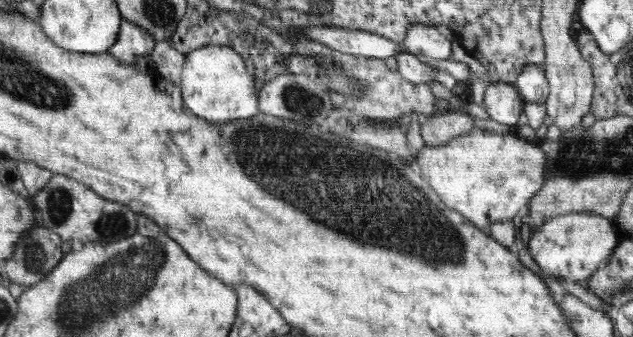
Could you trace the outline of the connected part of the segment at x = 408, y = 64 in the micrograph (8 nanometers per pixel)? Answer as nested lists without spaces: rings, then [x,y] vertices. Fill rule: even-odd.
[[[403,53],[395,56],[397,59],[397,71],[404,79],[407,79],[413,84],[433,84],[440,82],[443,86],[452,89],[458,80],[455,80],[451,74],[446,74],[437,69],[432,69],[430,66],[423,64],[419,58],[414,55]]]

